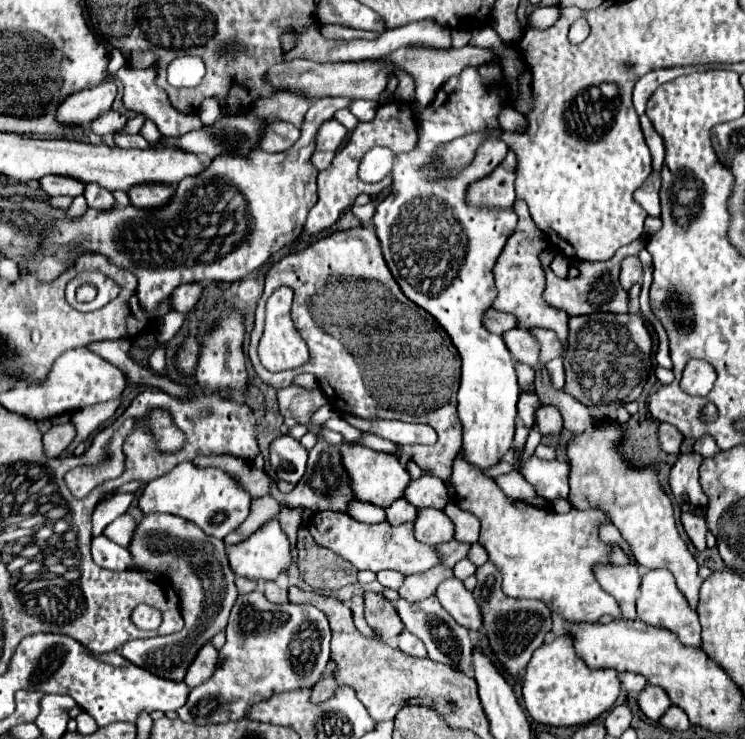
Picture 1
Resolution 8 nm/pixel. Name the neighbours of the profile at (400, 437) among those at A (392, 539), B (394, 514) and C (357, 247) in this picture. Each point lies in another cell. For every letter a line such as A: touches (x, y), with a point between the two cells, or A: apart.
A: apart
B: apart
C: touches (401, 421)

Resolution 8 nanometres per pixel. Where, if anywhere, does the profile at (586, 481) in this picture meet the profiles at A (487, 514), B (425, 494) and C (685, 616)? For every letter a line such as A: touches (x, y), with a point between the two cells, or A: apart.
A: touches (591, 508)
B: apart
C: touches (675, 585)

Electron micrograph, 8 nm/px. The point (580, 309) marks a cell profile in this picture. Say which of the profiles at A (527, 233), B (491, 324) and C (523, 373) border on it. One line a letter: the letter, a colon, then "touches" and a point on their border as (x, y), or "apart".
A: touches (548, 303)
B: apart
C: apart

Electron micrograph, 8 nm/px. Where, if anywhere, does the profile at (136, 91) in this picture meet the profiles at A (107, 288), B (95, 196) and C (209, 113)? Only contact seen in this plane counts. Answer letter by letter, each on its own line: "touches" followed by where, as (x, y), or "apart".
A: apart
B: apart
C: touches (200, 119)

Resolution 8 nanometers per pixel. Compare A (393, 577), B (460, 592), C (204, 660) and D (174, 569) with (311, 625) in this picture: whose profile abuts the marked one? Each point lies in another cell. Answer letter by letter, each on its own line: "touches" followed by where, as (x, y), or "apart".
A: apart
B: apart
C: touches (211, 674)
D: touches (230, 612)

